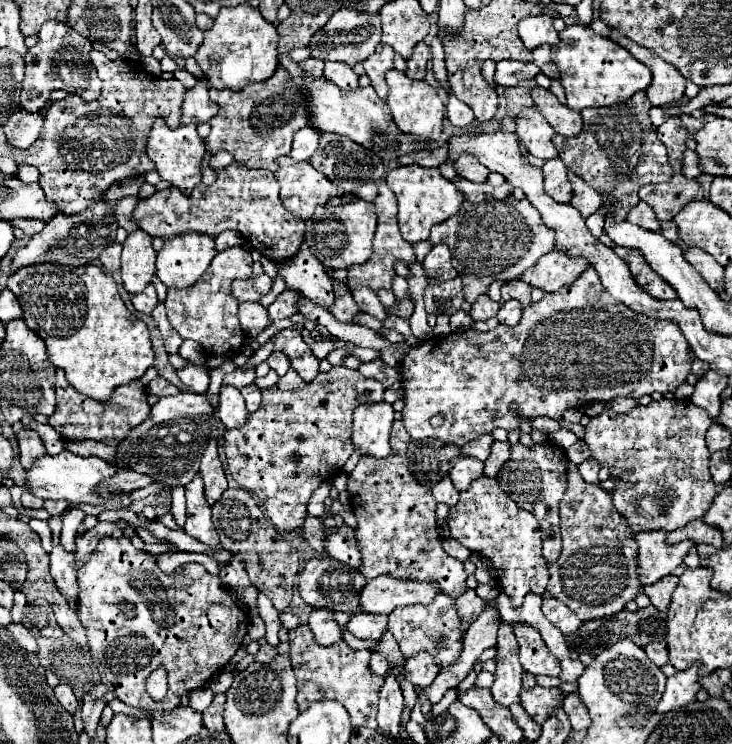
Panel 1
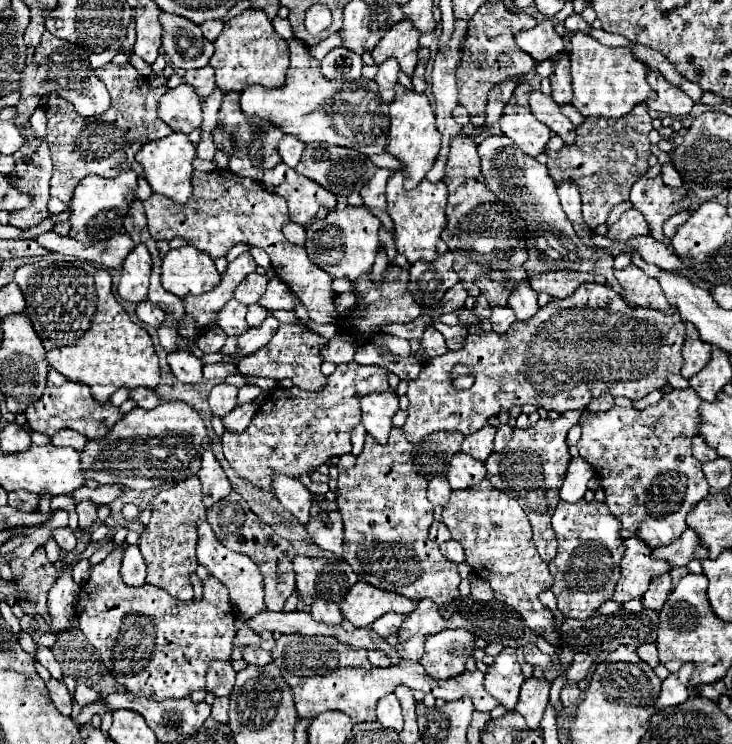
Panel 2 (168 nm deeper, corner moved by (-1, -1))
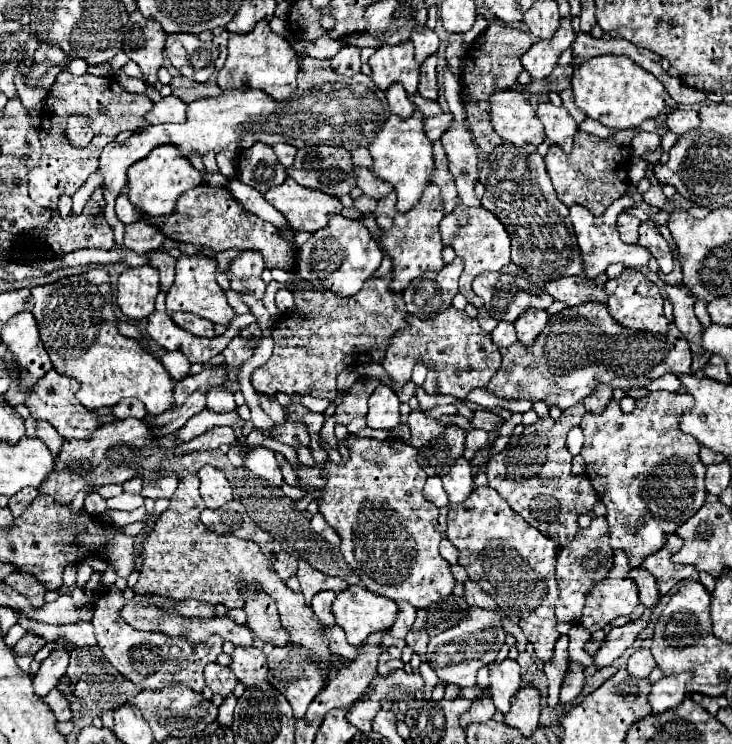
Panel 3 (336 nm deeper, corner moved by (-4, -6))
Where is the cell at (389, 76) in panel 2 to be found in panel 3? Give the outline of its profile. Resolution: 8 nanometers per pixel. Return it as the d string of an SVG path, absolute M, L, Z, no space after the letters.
M395 83L395 87L387 91L387 101L389 101L389 111L401 119L407 119L415 113L415 105L407 99L407 93L399 83Z

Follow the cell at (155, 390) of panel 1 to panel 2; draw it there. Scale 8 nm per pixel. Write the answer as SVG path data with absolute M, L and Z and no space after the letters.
M142 386L134 388L130 398L134 398L140 408L148 408L148 410L156 408L160 404L160 396L158 396L158 392L154 388L142 388Z

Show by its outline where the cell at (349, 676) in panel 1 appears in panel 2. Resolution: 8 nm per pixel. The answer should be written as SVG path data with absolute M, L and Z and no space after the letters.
M284 634L278 638L276 648L270 652L274 664L284 670L284 678L288 678L294 690L296 712L300 718L316 716L326 710L340 710L352 718L352 722L372 722L376 720L376 702L386 694L394 692L398 684L406 684L412 690L420 690L424 694L432 694L434 698L442 698L446 702L460 700L462 696L470 696L472 704L478 712L492 712L498 702L484 690L484 674L480 670L462 672L458 676L446 680L434 680L426 674L426 670L418 662L400 662L388 668L376 668L368 660L366 650L358 650L354 646L342 644L332 636L302 636L302 634Z

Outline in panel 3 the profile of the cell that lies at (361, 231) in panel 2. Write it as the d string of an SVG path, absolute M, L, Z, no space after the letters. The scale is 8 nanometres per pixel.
M329 215L329 225L315 231L297 251L297 275L313 285L323 285L339 297L353 297L361 291L363 283L381 265L383 253L379 243L371 237L361 221L345 219L343 215Z

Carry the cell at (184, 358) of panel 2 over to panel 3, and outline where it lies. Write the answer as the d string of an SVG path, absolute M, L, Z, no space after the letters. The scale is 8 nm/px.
M179 351L165 353L165 355L161 357L161 363L163 363L163 367L169 371L169 375L171 375L175 381L185 379L187 373L189 373L189 367L191 367L191 363L187 363L187 357L185 357L183 353L179 353Z

